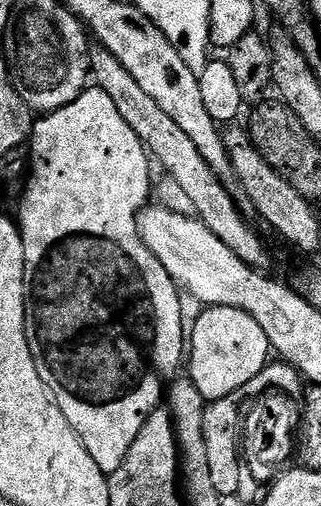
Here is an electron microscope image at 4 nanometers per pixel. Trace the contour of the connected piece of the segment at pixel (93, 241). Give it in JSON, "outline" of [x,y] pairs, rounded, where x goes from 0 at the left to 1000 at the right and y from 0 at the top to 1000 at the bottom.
{"outline":[[[305,172],[262,176],[240,202],[240,215],[259,221],[262,239],[184,239],[184,223],[125,229],[106,241],[90,273],[97,298],[97,350],[84,370],[65,383],[72,399],[59,405],[53,435],[59,455],[78,480],[78,559],[84,561],[84,597],[78,599],[78,662],[90,670],[90,694],[103,702],[103,717],[115,717],[115,733],[140,757],[140,765],[190,804],[190,820],[215,828],[215,844],[240,852],[265,891],[290,899],[290,915],[315,923],[315,931],[343,939],[377,923],[402,883],[414,883],[414,868],[458,834],[458,824],[498,800],[526,755],[548,743],[558,719],[576,713],[576,660],[570,656],[570,625],[564,623],[564,573],[542,551],[502,528],[489,504],[464,496],[433,462],[433,423],[461,411],[477,389],[477,350],[470,358],[474,312],[439,273],[417,263],[402,245],[389,243],[377,225],[355,209],[340,188]]]}

